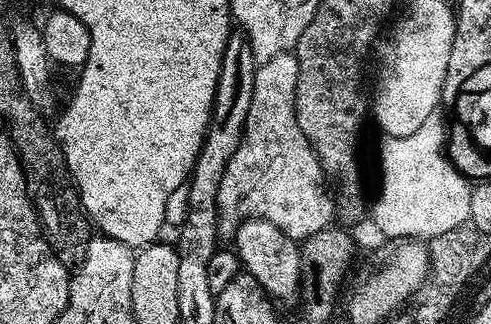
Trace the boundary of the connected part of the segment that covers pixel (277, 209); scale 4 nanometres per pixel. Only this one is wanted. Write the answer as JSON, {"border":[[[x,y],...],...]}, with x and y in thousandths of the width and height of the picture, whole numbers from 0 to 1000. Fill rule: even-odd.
{"border":[[[576,160],[574,167],[566,167],[558,179],[550,179],[550,191],[542,191],[540,198],[527,201],[521,216],[521,238],[517,241],[517,302],[509,302],[509,340],[501,352],[501,377],[497,380],[497,410],[493,414],[493,426],[485,438],[485,463],[477,463],[477,488],[468,488],[468,500],[460,512],[460,537],[452,537],[452,562],[444,574],[444,611],[440,614],[440,664],[444,670],[444,716],[450,731],[464,728],[470,731],[475,719],[479,719],[481,707],[489,701],[491,691],[497,688],[499,679],[540,679],[542,685],[550,685],[558,698],[566,698],[566,710],[574,710],[574,722],[582,722],[589,728],[593,741],[601,741],[605,747],[617,747],[623,735],[631,735],[631,722],[648,722],[648,710],[656,710],[658,704],[670,701],[678,688],[676,660],[684,660],[688,648],[686,620],[680,614],[678,596],[672,590],[668,596],[668,580],[660,571],[660,543],[664,546],[664,522],[660,522],[652,509],[652,491],[644,485],[640,475],[640,463],[631,451],[631,438],[623,426],[623,414],[615,407],[615,389],[607,389],[607,364],[603,361],[603,269],[607,265],[607,253],[611,250],[611,207],[607,204],[607,191],[603,188],[601,170],[595,160]]]}

